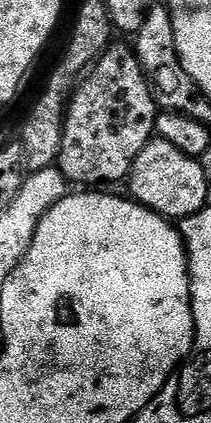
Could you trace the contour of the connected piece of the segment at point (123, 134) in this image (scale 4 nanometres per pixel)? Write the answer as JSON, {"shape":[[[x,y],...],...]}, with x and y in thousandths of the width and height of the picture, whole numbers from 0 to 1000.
{"shape":[[[521,111],[441,147],[431,168],[408,170],[398,180],[379,184],[374,199],[351,208],[322,241],[308,262],[308,298],[299,300],[299,348],[280,357],[270,369],[265,397],[284,400],[289,411],[308,418],[313,430],[365,435],[365,442],[460,442],[483,428],[483,440],[517,442],[531,428],[588,430],[611,416],[621,395],[640,385],[640,376],[659,366],[659,357],[678,357],[678,348],[697,348],[697,338],[720,333],[735,322],[735,307],[744,303],[744,270],[754,260],[744,253],[744,239],[725,229],[725,210],[706,203],[706,187],[687,177],[687,163],[659,149],[645,123],[626,113],[611,116],[550,116],[550,111]]]}

